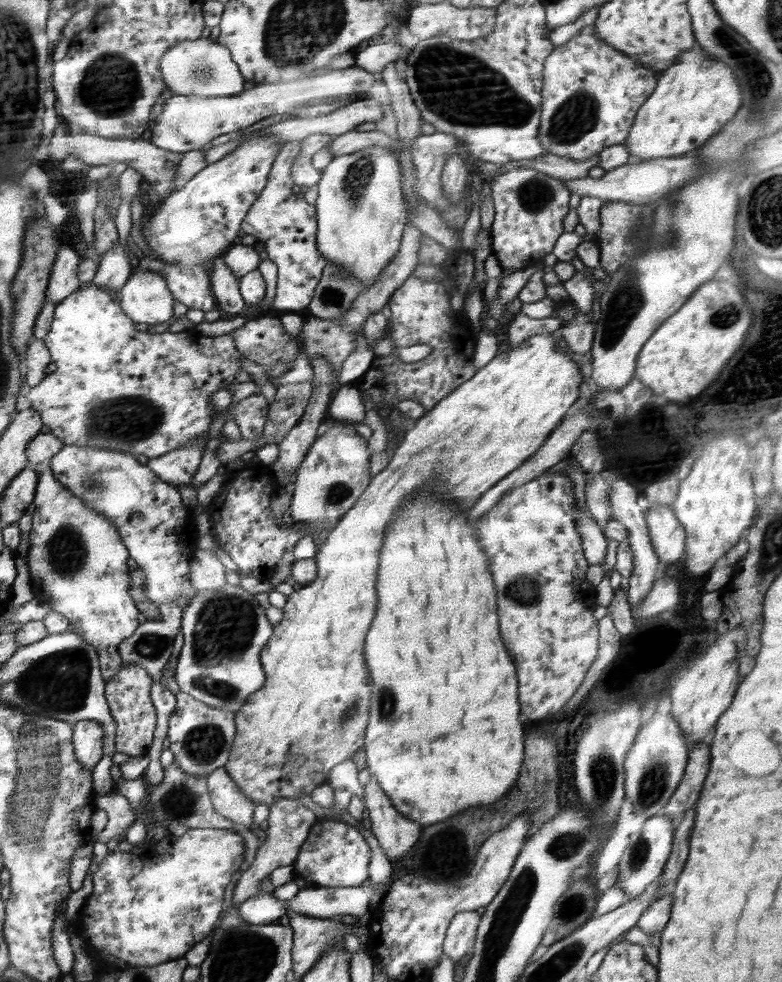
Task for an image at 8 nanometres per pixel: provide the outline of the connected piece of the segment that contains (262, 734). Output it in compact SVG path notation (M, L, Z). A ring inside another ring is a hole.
M558 334L532 335L520 347L496 355L470 380L420 417L405 434L405 440L393 451L388 466L374 476L357 504L318 546L314 556L317 577L287 596L283 619L274 625L274 642L270 642L270 646L266 646L266 654L262 654L270 682L266 682L266 690L257 690L258 694L250 696L246 705L235 713L236 738L230 758L223 767L241 793L256 805L270 807L278 798L296 799L299 794L311 796L314 789L327 784L332 768L350 760L365 742L364 732L370 716L370 688L368 668L364 662L364 638L376 612L376 578L386 530L403 502L422 489L431 478L440 483L437 498L453 499L461 510L469 510L482 494L519 469L528 456L537 452L568 408L578 400L579 384L589 375L587 369L576 365L568 355L555 351Z

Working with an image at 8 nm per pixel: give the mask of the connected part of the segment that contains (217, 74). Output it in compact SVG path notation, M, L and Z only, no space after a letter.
M197 38L182 41L165 53L161 59L161 75L166 86L176 95L196 95L199 97L229 97L244 92L249 87L245 75L232 58L228 47L212 41Z

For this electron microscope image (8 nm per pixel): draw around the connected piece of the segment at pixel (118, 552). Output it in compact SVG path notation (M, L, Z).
M48 462L28 464L38 473L34 504L36 505L32 517L32 531L28 537L28 572L33 592L36 598L48 603L51 610L60 611L69 622L74 624L74 629L86 642L97 649L100 659L101 674L105 683L113 680L120 673L125 664L119 653L122 641L133 636L138 628L138 610L136 603L130 596L131 569L126 562L129 558L129 549L122 543L120 532L113 522L103 514L92 510L75 497L73 491L58 482L56 475L50 470Z

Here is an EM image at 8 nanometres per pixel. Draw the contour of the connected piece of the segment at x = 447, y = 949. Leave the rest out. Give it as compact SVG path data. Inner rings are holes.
M476 911L456 914L450 921L442 950L452 962L458 962L473 952L479 922L480 914Z

